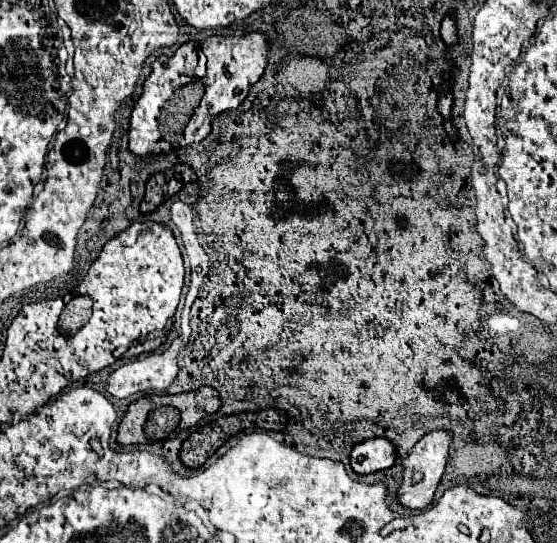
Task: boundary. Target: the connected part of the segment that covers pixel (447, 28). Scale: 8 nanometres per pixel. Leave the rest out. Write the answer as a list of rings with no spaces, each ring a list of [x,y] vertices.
[[[447,16],[441,24],[441,36],[447,44],[455,44],[457,42],[457,28],[455,28],[455,18]]]

